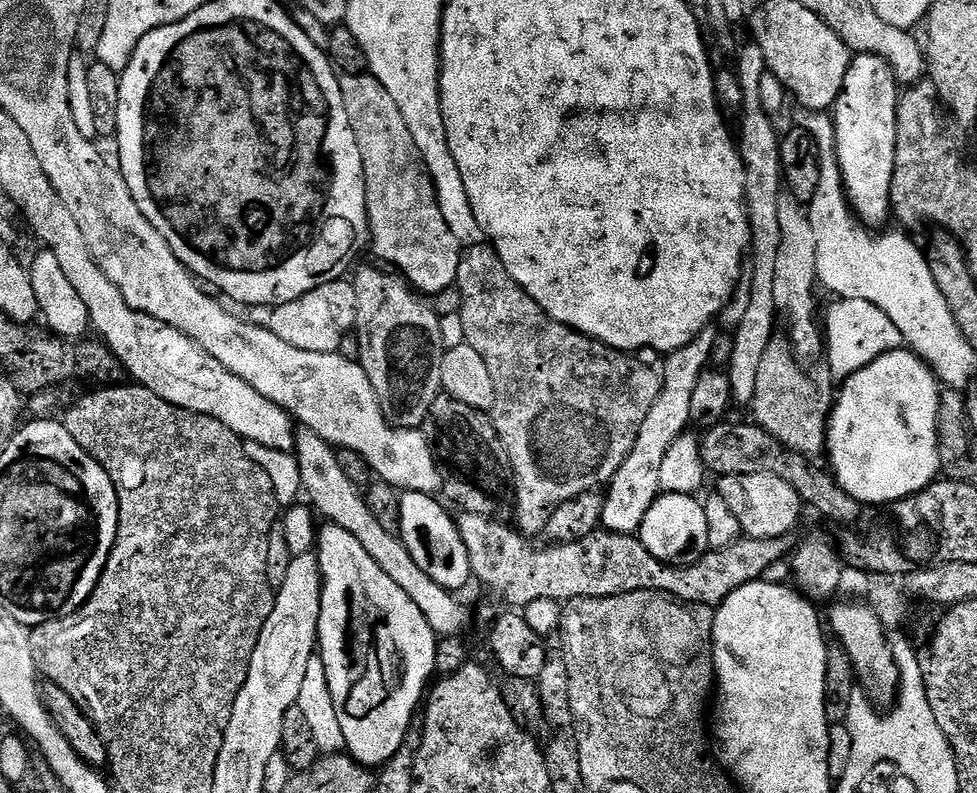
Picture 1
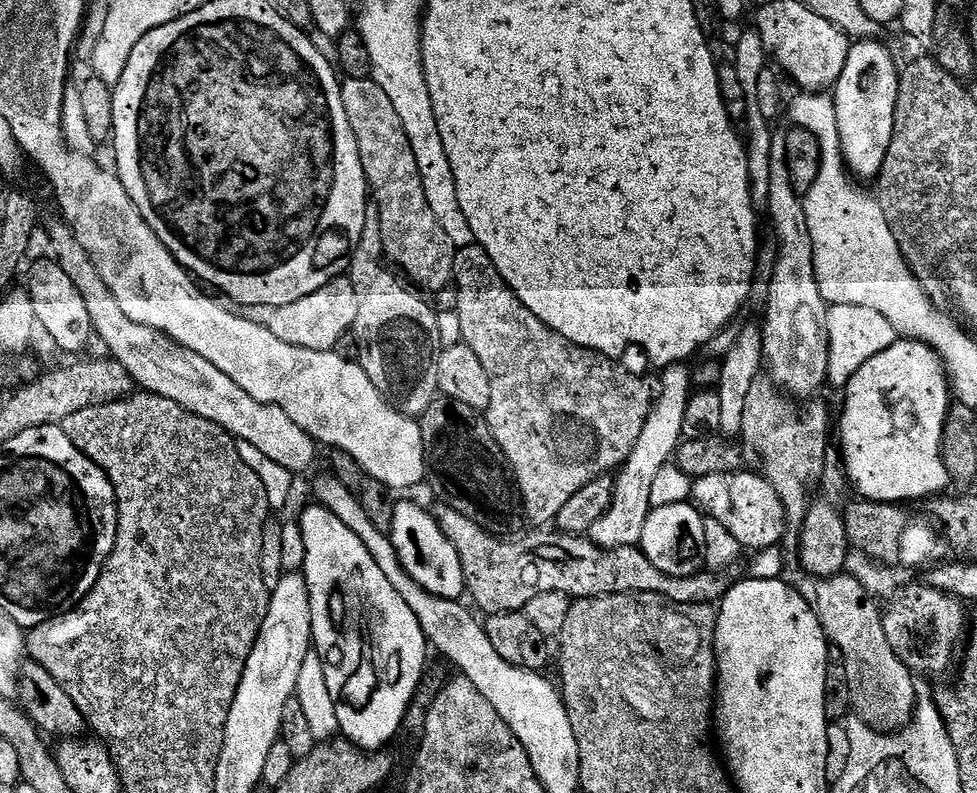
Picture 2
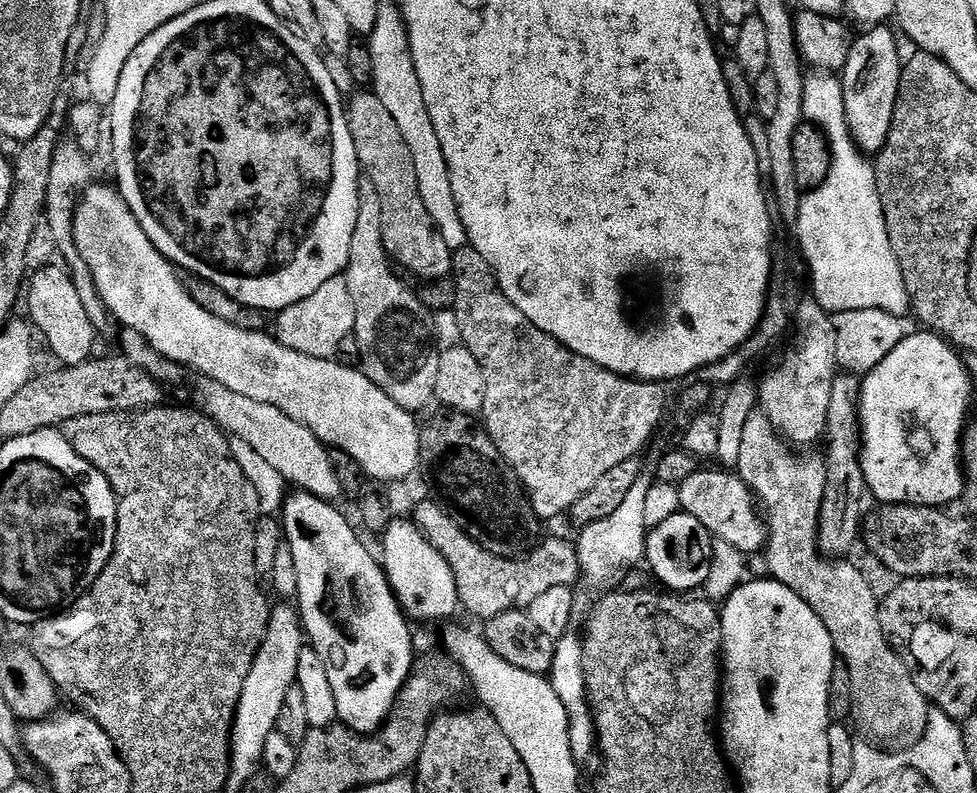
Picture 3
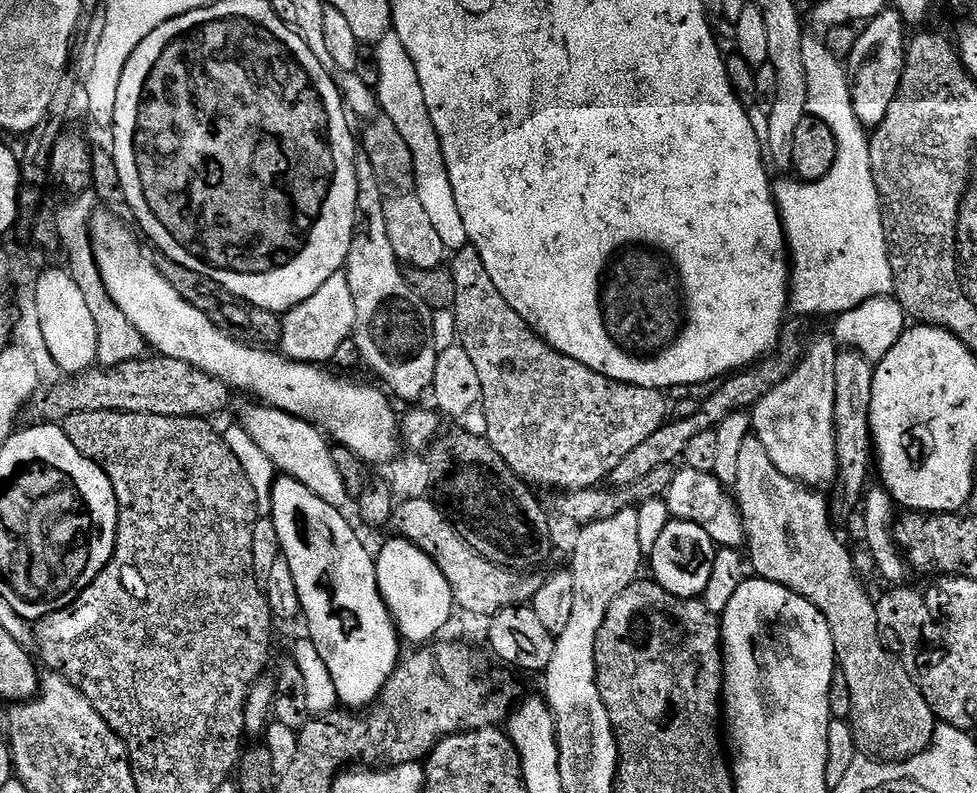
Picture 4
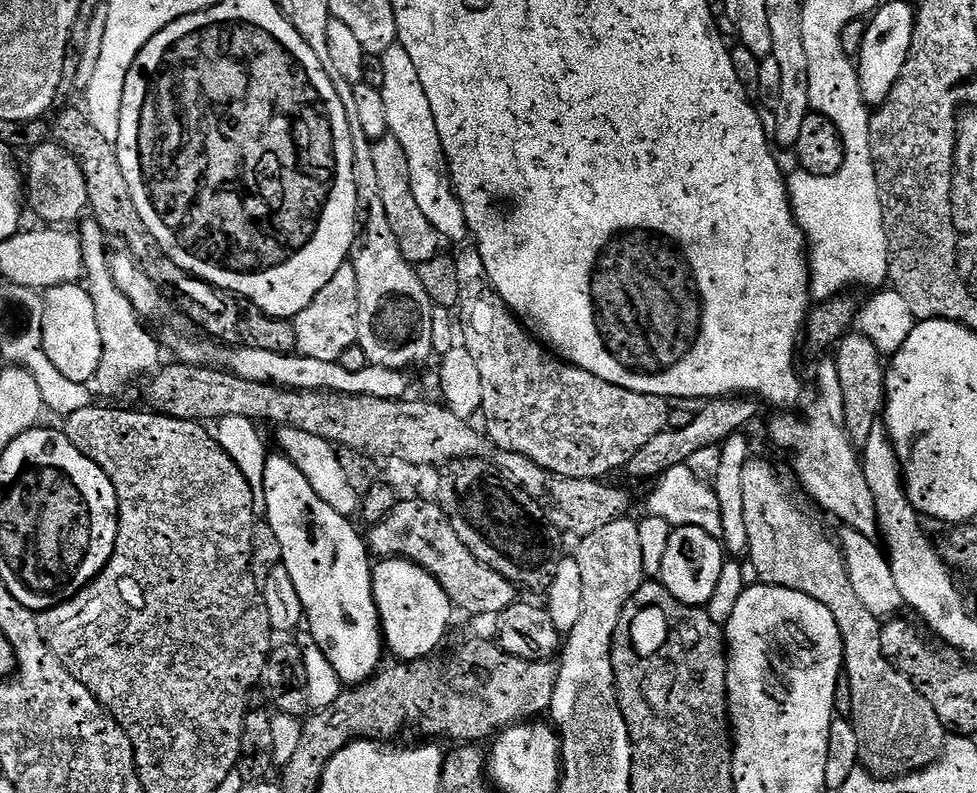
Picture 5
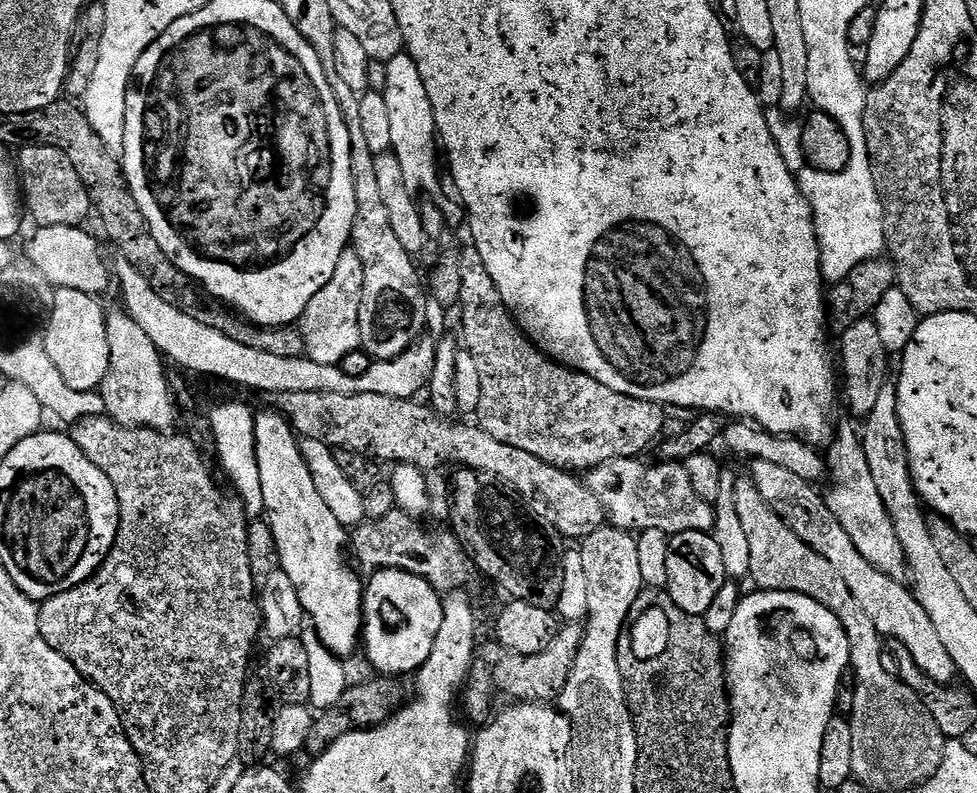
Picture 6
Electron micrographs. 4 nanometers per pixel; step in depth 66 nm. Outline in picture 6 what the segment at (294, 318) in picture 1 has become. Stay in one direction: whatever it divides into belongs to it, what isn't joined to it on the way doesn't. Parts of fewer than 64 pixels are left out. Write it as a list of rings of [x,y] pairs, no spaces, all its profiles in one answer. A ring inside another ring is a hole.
[[[355,248],[344,249],[342,258],[338,258],[338,266],[334,266],[334,278],[310,298],[310,306],[301,314],[298,327],[306,342],[304,355],[314,362],[322,362],[322,366],[340,364],[346,354],[361,351],[360,323],[358,310],[362,310],[362,258],[358,258]]]

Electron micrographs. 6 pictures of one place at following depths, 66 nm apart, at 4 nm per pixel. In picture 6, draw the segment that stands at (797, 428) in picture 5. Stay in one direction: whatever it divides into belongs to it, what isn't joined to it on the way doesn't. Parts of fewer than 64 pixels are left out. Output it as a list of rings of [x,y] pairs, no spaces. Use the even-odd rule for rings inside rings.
[[[848,420],[835,425],[834,439],[826,448],[826,472],[829,477],[832,475],[832,489],[826,492],[830,514],[842,522],[842,530],[854,538],[854,546],[872,566],[890,578],[903,581],[909,571],[902,542],[898,542],[898,534],[894,534],[894,522],[890,514],[886,514],[886,506],[870,474],[861,429]]]

